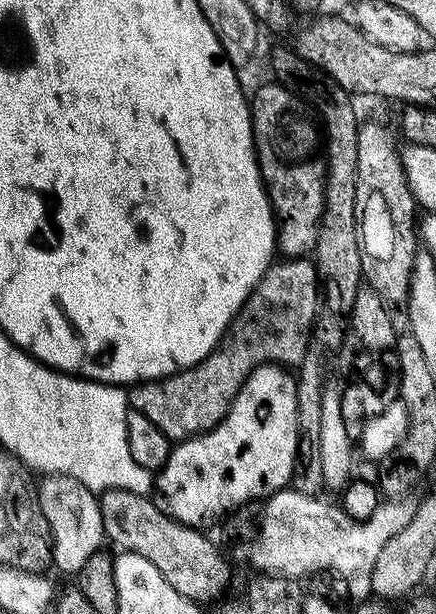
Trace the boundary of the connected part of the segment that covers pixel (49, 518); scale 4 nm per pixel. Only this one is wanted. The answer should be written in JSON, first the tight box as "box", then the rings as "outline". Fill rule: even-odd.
{"box":[38,475,105,576],"outline":[[[45,475],[38,483],[38,501],[52,534],[52,563],[60,571],[75,576],[84,562],[101,550],[100,542],[105,542],[102,511],[97,492],[90,490],[82,481],[65,475]]]}

